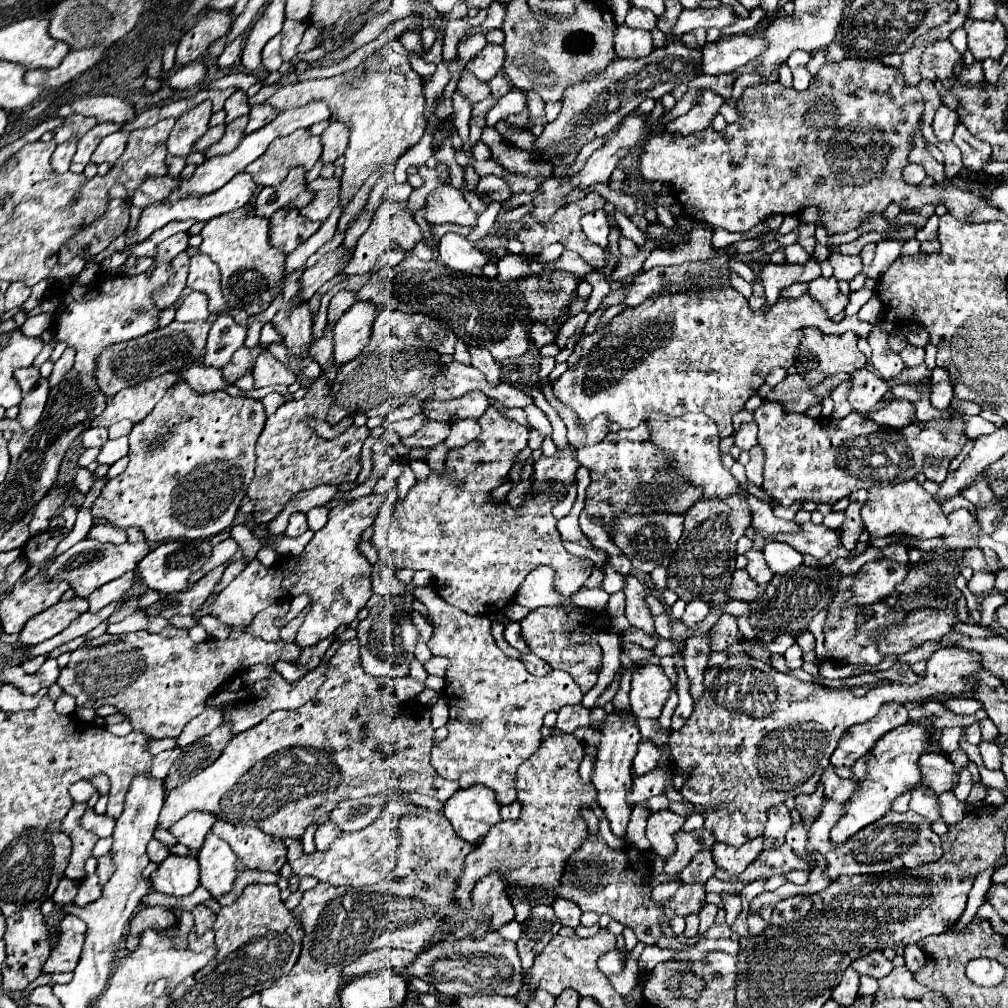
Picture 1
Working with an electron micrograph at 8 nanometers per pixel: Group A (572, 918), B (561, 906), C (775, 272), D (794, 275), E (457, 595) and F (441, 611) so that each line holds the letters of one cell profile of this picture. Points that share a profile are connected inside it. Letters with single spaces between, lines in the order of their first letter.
A B
C D
E
F

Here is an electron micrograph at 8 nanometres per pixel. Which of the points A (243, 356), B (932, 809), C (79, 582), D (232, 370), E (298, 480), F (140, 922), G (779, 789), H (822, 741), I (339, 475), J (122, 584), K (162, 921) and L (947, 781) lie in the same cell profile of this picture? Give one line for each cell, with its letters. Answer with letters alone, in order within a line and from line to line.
A D
B
C
E I
F K
G H
J
L

